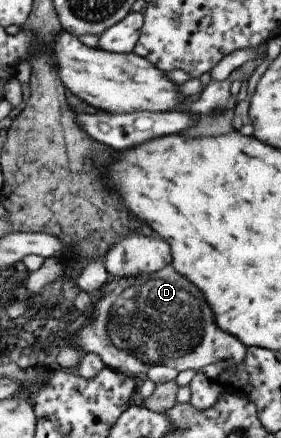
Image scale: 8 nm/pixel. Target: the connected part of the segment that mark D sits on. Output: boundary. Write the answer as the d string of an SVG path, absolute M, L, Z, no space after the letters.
M170 264L160 272L129 276L125 279L111 278L110 282L103 286L100 300L93 307L94 312L90 316L93 322L84 329L78 328L76 346L82 347L86 354L97 354L108 368L118 369L127 375L133 374L131 377L144 374L155 364L170 366L180 372L187 368L199 371L218 363L229 363L236 367L244 362L246 352L249 351L249 347L242 344L241 340L224 332L216 324L206 297L198 292L194 284L190 284L190 280L174 272Z

